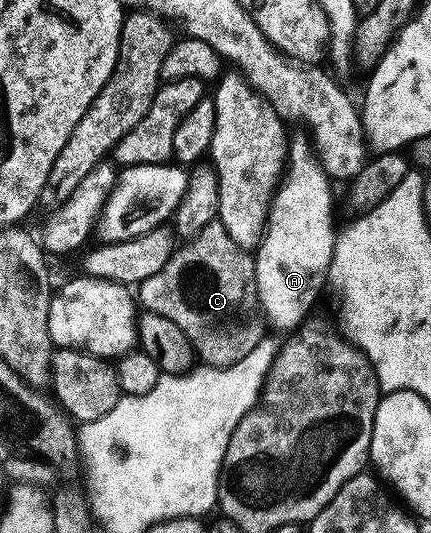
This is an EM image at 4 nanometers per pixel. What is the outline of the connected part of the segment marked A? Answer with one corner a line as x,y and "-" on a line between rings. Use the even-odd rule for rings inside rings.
299,156
290,161
289,175
272,201
270,223
255,256
259,307
266,323
280,328
283,334
298,329
308,319
307,311
314,306
323,279
328,279
331,255
335,252
337,230
331,226
332,181
319,167
318,159
310,159

